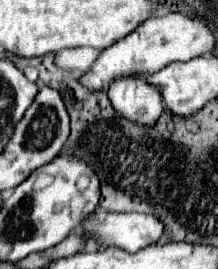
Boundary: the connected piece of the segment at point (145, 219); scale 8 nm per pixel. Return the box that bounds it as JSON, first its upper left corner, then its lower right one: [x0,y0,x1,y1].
[79,213,163,253]

